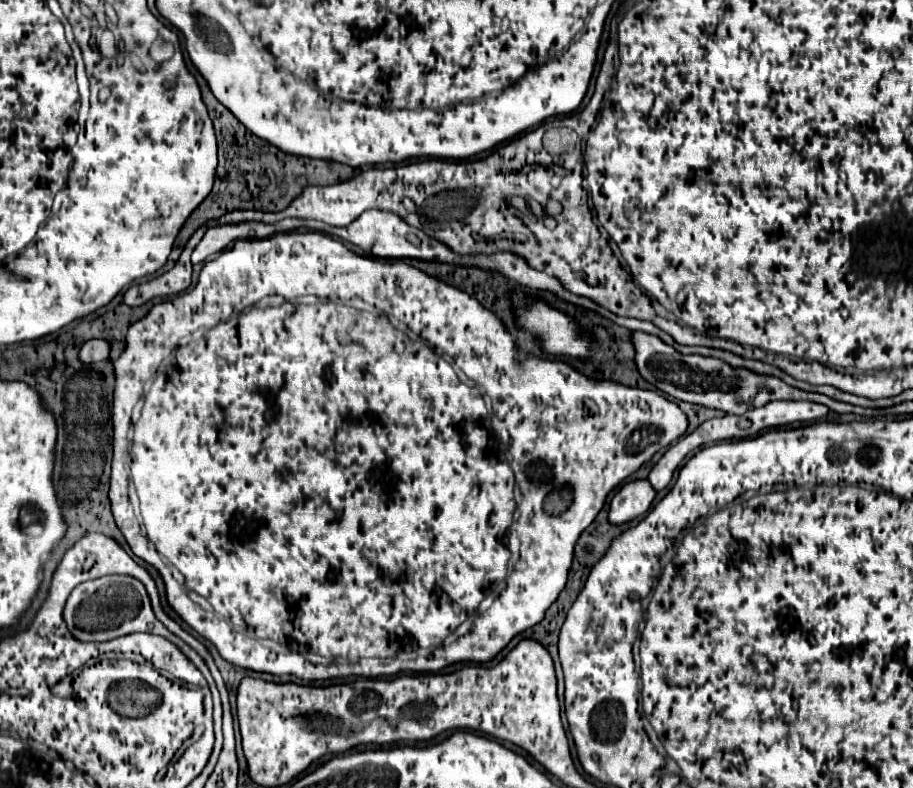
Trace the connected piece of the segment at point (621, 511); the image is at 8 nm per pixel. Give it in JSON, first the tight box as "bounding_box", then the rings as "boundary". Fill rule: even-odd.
{"bounding_box":[608,481,656,525],"boundary":[[[630,481],[626,483],[612,499],[608,523],[610,525],[624,525],[640,515],[644,515],[652,501],[656,491],[648,481]]]}

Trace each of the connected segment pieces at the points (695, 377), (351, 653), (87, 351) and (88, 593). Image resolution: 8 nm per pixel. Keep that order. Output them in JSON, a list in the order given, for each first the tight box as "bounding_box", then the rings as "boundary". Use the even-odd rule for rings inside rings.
[{"bounding_box":[630,331,886,417],"boundary":[[[632,331],[630,341],[636,349],[634,363],[640,371],[640,375],[650,385],[654,385],[656,389],[672,395],[678,401],[688,401],[688,403],[694,403],[694,405],[720,409],[720,411],[730,413],[730,415],[742,415],[748,409],[764,407],[770,401],[800,401],[800,399],[806,399],[806,401],[812,401],[812,403],[826,405],[830,411],[836,411],[836,413],[856,413],[856,415],[864,415],[864,417],[886,415],[886,411],[880,413],[878,409],[854,407],[854,405],[848,405],[848,403],[834,401],[826,395],[806,393],[806,391],[788,387],[784,381],[780,381],[776,377],[762,377],[762,375],[756,375],[756,373],[750,373],[750,371],[732,369],[726,363],[720,363],[718,359],[712,359],[712,357],[682,355],[676,349],[672,349],[670,345],[666,345],[662,339],[658,339],[656,335],[650,335],[650,333],[644,333],[644,331]]]},{"bounding_box":[110,233,688,681],"boundary":[[[276,233],[276,235],[268,237],[268,239],[258,239],[258,241],[236,241],[232,249],[220,253],[216,259],[212,259],[212,261],[206,263],[206,267],[204,267],[202,273],[200,273],[198,285],[196,285],[192,291],[188,291],[186,295],[182,293],[182,295],[178,295],[178,297],[172,297],[172,299],[166,299],[166,301],[156,303],[156,305],[148,311],[146,317],[142,317],[140,321],[132,323],[132,325],[128,327],[128,333],[126,333],[126,349],[122,351],[122,355],[120,355],[112,365],[114,365],[116,385],[114,385],[114,403],[112,403],[112,425],[114,425],[112,451],[114,451],[114,457],[112,457],[112,475],[110,475],[110,505],[112,505],[112,515],[114,515],[114,521],[116,521],[118,529],[122,531],[124,539],[128,541],[132,553],[134,553],[136,557],[140,557],[142,561],[146,561],[148,565],[152,565],[152,567],[162,575],[164,585],[166,585],[166,601],[168,601],[170,609],[172,609],[174,613],[178,613],[180,619],[182,619],[184,623],[188,623],[198,635],[202,635],[204,639],[208,639],[208,641],[218,649],[218,653],[220,653],[220,657],[222,657],[224,661],[236,665],[236,667],[242,667],[242,669],[256,671],[256,673],[270,673],[270,675],[278,675],[278,677],[284,677],[284,675],[286,675],[286,677],[292,677],[294,681],[326,681],[326,679],[338,679],[338,677],[350,677],[350,675],[377,678],[380,677],[380,675],[396,675],[396,673],[400,673],[400,671],[416,671],[416,673],[424,673],[424,671],[440,671],[440,669],[444,669],[444,667],[448,667],[448,665],[452,665],[452,663],[456,663],[456,661],[476,661],[476,663],[488,663],[488,661],[492,661],[492,659],[496,657],[496,653],[500,653],[500,651],[502,651],[502,649],[504,649],[504,647],[506,647],[516,635],[520,635],[522,631],[526,631],[526,629],[538,625],[538,623],[544,619],[544,613],[548,611],[548,607],[558,599],[558,595],[562,593],[562,589],[566,587],[566,581],[568,581],[568,571],[570,571],[570,567],[572,567],[572,559],[574,559],[574,545],[576,545],[580,533],[582,533],[582,531],[594,521],[594,517],[598,515],[598,511],[604,507],[606,495],[608,495],[614,487],[618,487],[624,479],[628,479],[634,471],[638,471],[640,465],[644,465],[646,461],[650,461],[652,455],[654,455],[656,451],[668,447],[672,441],[676,441],[678,437],[682,437],[682,435],[686,433],[686,427],[688,427],[688,419],[686,419],[686,415],[682,413],[682,409],[680,409],[676,403],[668,401],[666,397],[656,395],[656,391],[636,389],[636,387],[626,387],[626,385],[622,385],[622,383],[614,383],[614,381],[598,381],[598,379],[586,377],[584,373],[576,371],[576,369],[574,369],[572,365],[568,365],[566,361],[550,361],[550,359],[548,359],[548,363],[546,363],[546,357],[542,357],[542,355],[538,355],[538,353],[520,351],[520,349],[516,347],[516,343],[514,343],[514,337],[512,337],[512,335],[508,333],[508,329],[504,327],[504,323],[502,323],[492,311],[488,311],[486,307],[482,307],[482,305],[480,305],[474,297],[470,297],[468,293],[460,291],[458,287],[446,285],[442,279],[432,277],[432,275],[428,275],[428,273],[424,273],[424,271],[420,271],[418,267],[412,267],[412,265],[408,265],[408,263],[380,263],[380,261],[374,261],[374,259],[370,259],[370,257],[366,257],[366,255],[354,253],[354,251],[350,251],[342,241],[336,241],[336,239],[332,239],[330,235],[326,235],[326,233]],[[352,297],[360,297],[360,299],[364,299],[364,301],[366,301],[366,309],[356,309],[356,307],[352,307],[352,305],[348,303]],[[384,313],[390,313],[390,315],[394,315],[394,317],[402,317],[402,321],[404,321],[412,331],[416,331],[422,339],[412,339],[408,333],[404,333],[404,331],[400,331],[398,327],[394,327],[392,321],[388,319],[388,315],[384,315]],[[460,373],[466,373],[465,375],[468,375],[470,379],[476,381],[476,387],[480,387],[480,391],[484,391],[486,395],[490,395],[490,399],[492,399],[492,409],[496,409],[496,413],[498,413],[500,417],[504,417],[504,421],[506,421],[506,425],[508,425],[508,431],[510,431],[510,437],[512,437],[512,443],[510,443],[510,457],[512,457],[512,461],[510,461],[510,463],[512,463],[512,469],[514,469],[514,473],[516,473],[516,491],[520,491],[520,493],[524,495],[524,499],[522,499],[522,503],[524,503],[524,505],[522,505],[522,513],[520,513],[520,517],[518,517],[518,521],[516,521],[516,529],[518,529],[518,537],[520,537],[522,549],[520,549],[520,561],[518,561],[514,573],[508,577],[508,587],[504,589],[504,593],[492,603],[492,607],[490,607],[484,615],[478,615],[478,617],[476,617],[476,623],[474,623],[472,631],[470,631],[466,637],[460,637],[460,639],[458,639],[456,643],[452,643],[452,645],[444,645],[444,639],[446,639],[446,637],[448,637],[458,625],[462,625],[470,615],[474,615],[474,613],[478,611],[480,601],[484,599],[484,589],[490,587],[490,585],[496,583],[496,581],[502,581],[502,579],[506,577],[506,571],[508,571],[508,559],[510,559],[510,549],[508,549],[508,527],[510,527],[510,519],[512,519],[512,469],[508,467],[508,459],[506,459],[506,455],[504,455],[502,443],[498,441],[496,433],[494,433],[492,427],[490,427],[488,409],[486,409],[486,403],[484,403],[484,399],[482,399],[482,393],[480,393],[476,387],[468,387],[466,383],[462,383],[462,381],[458,379]],[[140,400],[144,401],[142,415],[140,415],[140,418],[136,423],[133,423],[131,417],[133,414],[132,409],[134,409],[134,405]],[[131,482],[135,486],[138,499],[140,499],[139,515],[137,515],[135,511],[132,511],[132,505],[130,505],[130,501],[128,501],[129,485]],[[192,483],[196,483],[196,499],[186,499],[186,497],[188,497],[186,493],[190,491]],[[144,532],[148,535],[150,541],[146,539]],[[160,554],[166,557],[169,563],[164,563]],[[168,567],[171,567],[171,571],[172,568],[175,568],[175,572],[179,572],[184,576],[184,587],[178,585],[178,581],[174,579],[174,575],[170,573]],[[190,589],[194,589],[198,595],[202,595],[202,597],[212,605],[214,611],[204,611],[200,605],[192,603],[192,599],[188,597],[188,591],[190,591]],[[266,643],[276,643],[276,645],[274,645],[276,649],[270,649]],[[284,643],[286,643],[286,645],[294,645],[294,643],[298,643],[298,645],[296,645],[296,651],[290,651],[290,653],[284,655]],[[302,651],[322,655],[322,657],[330,659],[330,663],[314,665],[314,663],[310,663],[310,661],[304,657]]]},{"bounding_box":[78,339,110,363],"boundary":[[[90,339],[82,345],[78,355],[82,363],[96,363],[96,361],[106,359],[108,351],[110,351],[110,345],[104,339]]]},{"bounding_box":[64,575,192,655],"boundary":[[[108,575],[104,579],[94,579],[88,583],[80,583],[68,597],[64,605],[64,621],[68,631],[78,641],[112,641],[130,633],[152,633],[174,643],[184,655],[192,651],[184,641],[172,635],[152,613],[150,599],[146,595],[144,585],[138,579],[126,575]]]}]

